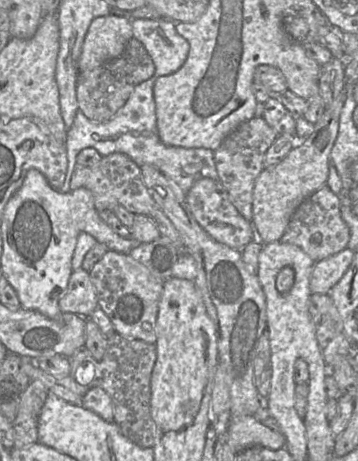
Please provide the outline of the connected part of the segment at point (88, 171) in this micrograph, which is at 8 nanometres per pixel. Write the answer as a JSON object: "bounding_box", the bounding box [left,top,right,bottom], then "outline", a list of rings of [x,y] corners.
{"bounding_box":[69,153,186,253],"outline":[[[112,153],[93,167],[75,166],[69,188],[70,191],[79,188],[88,189],[93,195],[94,205],[99,213],[106,209],[113,210],[117,205],[121,205],[135,215],[148,216],[154,221],[161,235],[168,237],[179,253],[186,252],[178,231],[148,192],[142,178],[141,167],[127,155]]]}

